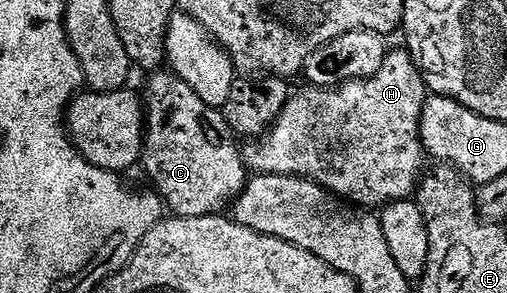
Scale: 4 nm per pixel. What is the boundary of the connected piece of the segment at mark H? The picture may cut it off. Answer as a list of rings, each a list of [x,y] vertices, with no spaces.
[[[399,47],[395,53],[394,50],[387,52],[386,57],[382,60],[380,71],[376,71],[376,75],[372,75],[366,81],[353,81],[329,91],[323,91],[317,87],[311,88],[309,91],[311,93],[296,94],[295,97],[283,107],[282,114],[278,117],[278,122],[271,127],[270,134],[263,139],[262,146],[260,146],[259,149],[254,145],[250,145],[247,149],[244,149],[244,161],[246,165],[258,175],[277,175],[279,177],[299,177],[305,179],[322,186],[323,189],[333,194],[335,198],[347,197],[348,200],[355,201],[358,205],[378,205],[377,207],[385,207],[391,203],[405,202],[407,198],[409,198],[406,196],[408,196],[409,193],[411,196],[411,194],[415,192],[416,186],[423,176],[422,161],[424,162],[424,151],[418,139],[418,123],[428,96],[425,80],[418,66],[411,61],[409,52],[402,47]]]

